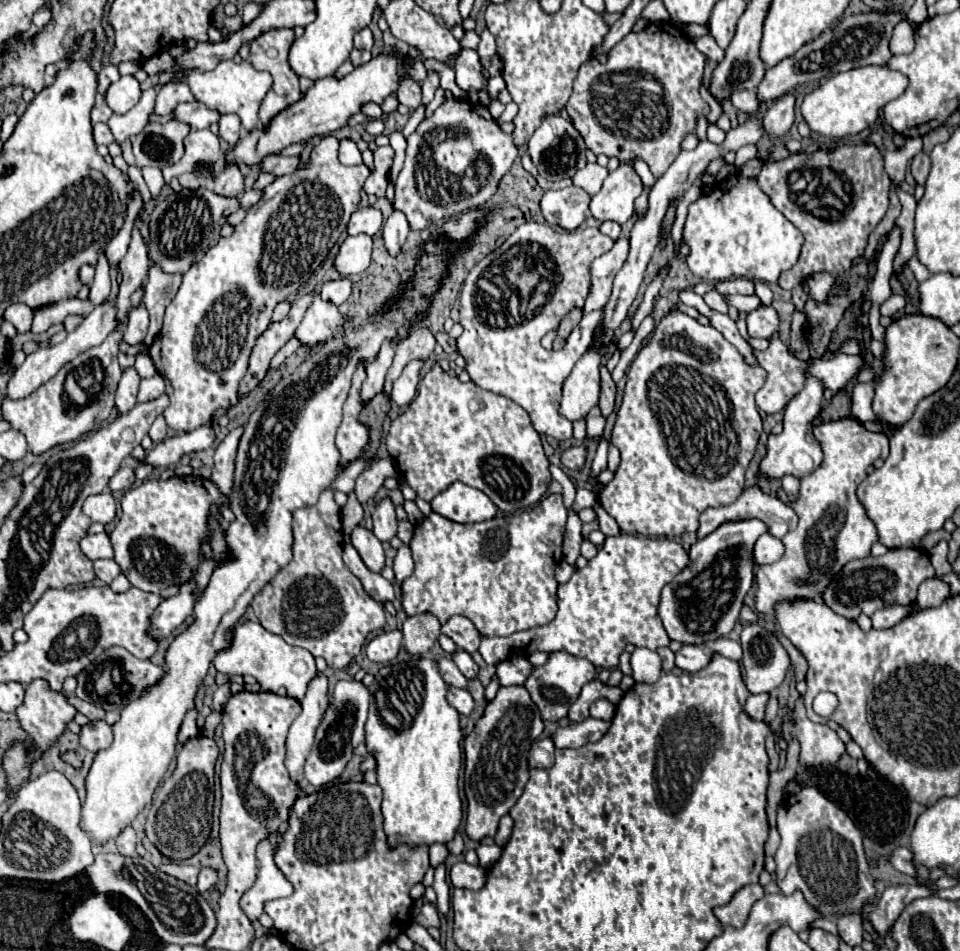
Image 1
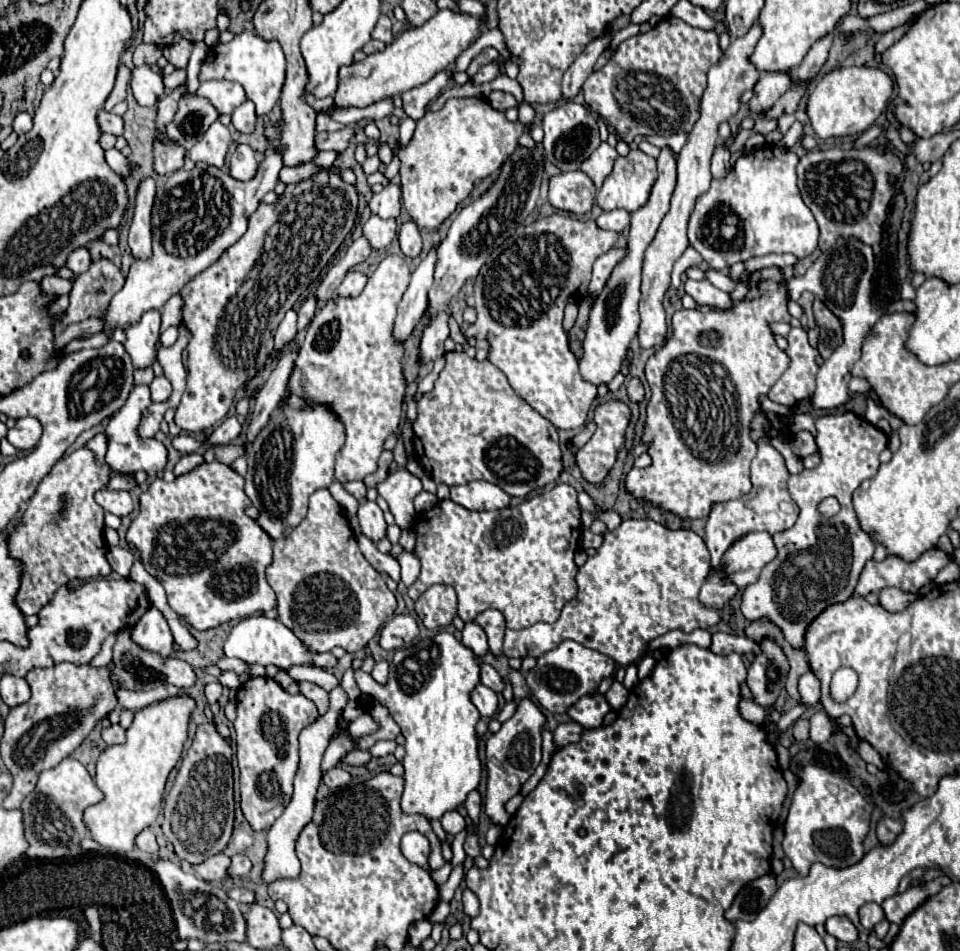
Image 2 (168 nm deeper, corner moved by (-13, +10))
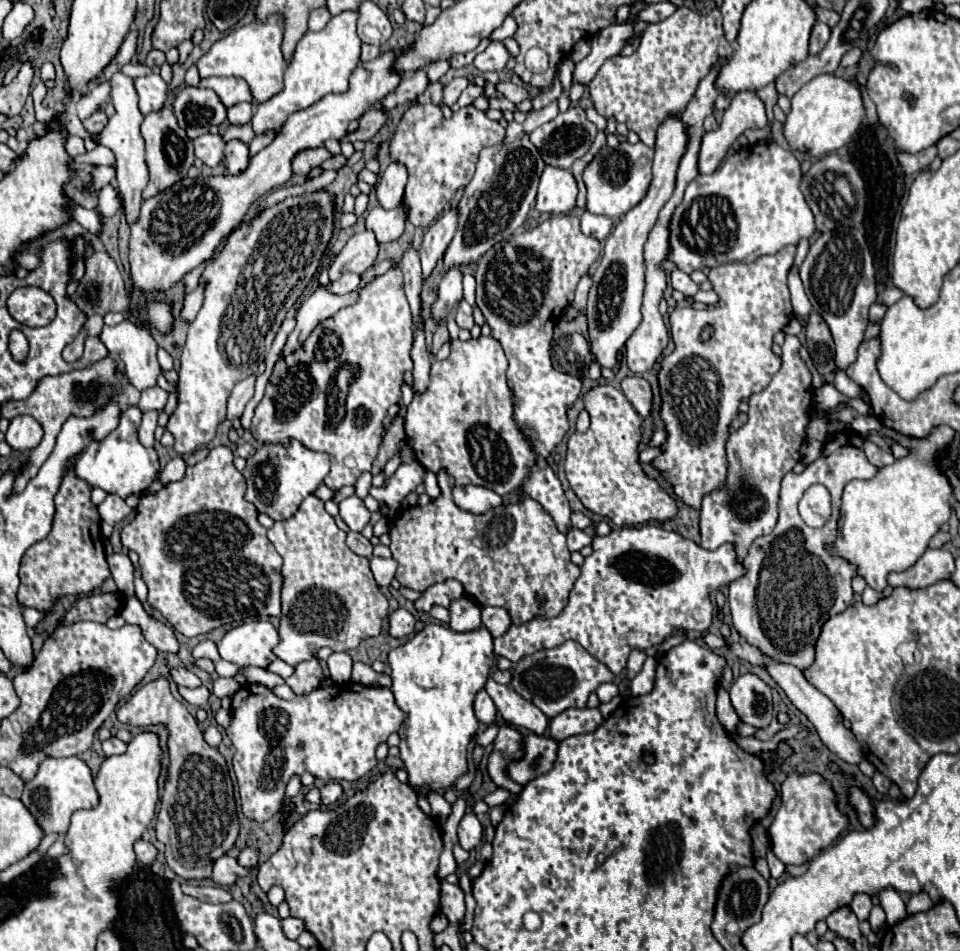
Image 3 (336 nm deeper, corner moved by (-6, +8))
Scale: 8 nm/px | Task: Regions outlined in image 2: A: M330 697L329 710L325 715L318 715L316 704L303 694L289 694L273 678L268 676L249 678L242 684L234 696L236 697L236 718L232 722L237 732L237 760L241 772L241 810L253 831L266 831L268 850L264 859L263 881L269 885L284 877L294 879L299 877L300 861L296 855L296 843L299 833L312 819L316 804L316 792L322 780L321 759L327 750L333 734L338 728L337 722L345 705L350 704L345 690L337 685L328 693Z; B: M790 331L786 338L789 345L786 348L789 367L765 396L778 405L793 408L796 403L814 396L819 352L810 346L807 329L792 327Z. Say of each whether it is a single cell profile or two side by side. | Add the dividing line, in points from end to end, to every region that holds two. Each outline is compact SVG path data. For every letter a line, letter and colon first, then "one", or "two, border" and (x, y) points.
A: two, border (318, 716), (298, 734), (299, 761), (293, 778), (293, 791), (288, 803), (268, 831)
B: one

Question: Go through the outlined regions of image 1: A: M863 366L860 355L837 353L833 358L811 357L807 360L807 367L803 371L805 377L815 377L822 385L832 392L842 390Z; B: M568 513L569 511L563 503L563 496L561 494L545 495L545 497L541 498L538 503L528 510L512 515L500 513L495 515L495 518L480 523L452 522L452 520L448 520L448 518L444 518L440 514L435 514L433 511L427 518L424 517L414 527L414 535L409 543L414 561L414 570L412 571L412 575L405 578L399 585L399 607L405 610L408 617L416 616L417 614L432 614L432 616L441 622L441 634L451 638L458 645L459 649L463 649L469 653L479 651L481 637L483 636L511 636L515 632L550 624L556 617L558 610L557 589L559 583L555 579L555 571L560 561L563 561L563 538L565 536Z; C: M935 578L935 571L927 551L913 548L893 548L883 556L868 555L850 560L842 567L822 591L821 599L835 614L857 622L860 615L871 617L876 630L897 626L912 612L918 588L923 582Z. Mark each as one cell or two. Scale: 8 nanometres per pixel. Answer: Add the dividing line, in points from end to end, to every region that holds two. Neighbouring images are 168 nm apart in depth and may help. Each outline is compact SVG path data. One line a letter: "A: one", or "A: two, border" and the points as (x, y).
A: one
B: two, border (441, 623), (451, 615), (463, 615), (471, 622), (481, 636)
C: two, border (911, 606), (893, 603), (879, 609), (871, 617)

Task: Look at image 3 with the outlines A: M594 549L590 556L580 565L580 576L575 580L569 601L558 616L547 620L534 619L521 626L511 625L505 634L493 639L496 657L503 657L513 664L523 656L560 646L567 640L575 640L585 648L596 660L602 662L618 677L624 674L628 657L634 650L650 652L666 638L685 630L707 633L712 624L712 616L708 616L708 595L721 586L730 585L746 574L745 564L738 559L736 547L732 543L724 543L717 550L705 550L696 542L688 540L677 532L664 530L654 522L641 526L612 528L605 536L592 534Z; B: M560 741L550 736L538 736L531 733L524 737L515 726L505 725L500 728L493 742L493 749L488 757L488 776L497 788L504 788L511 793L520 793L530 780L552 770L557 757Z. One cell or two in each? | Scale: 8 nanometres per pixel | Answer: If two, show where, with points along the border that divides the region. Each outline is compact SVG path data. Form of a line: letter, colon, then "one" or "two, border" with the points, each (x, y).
A: one
B: two, border (524, 737), (521, 758), (514, 761), (506, 770), (522, 787)

